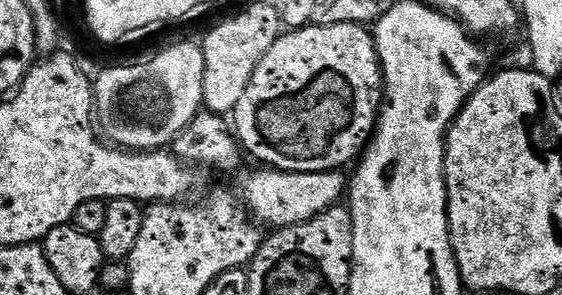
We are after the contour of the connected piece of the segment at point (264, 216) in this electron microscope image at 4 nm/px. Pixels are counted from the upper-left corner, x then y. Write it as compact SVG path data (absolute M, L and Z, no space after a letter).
M262 170L254 172L242 184L242 196L249 215L259 225L271 224L271 229L287 228L303 224L313 216L319 216L325 208L335 207L343 199L348 188L347 177L341 171L333 172L280 172Z

